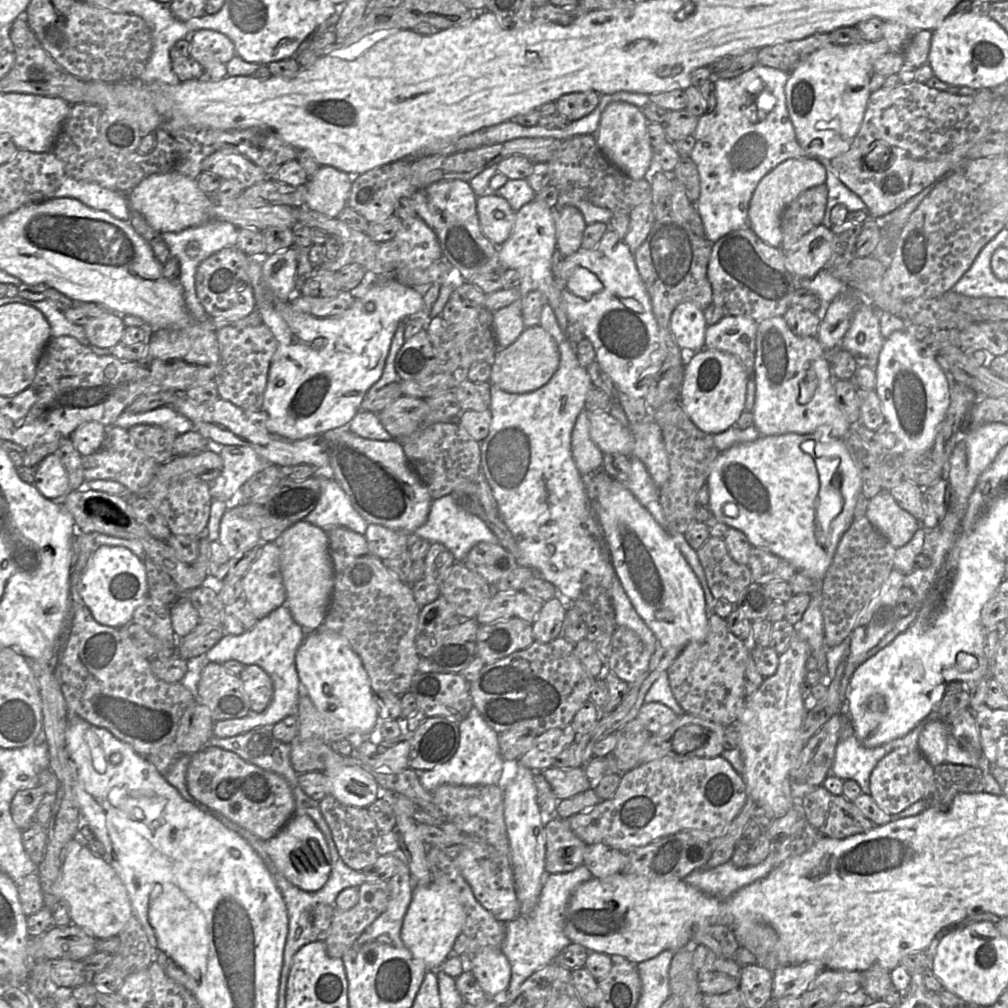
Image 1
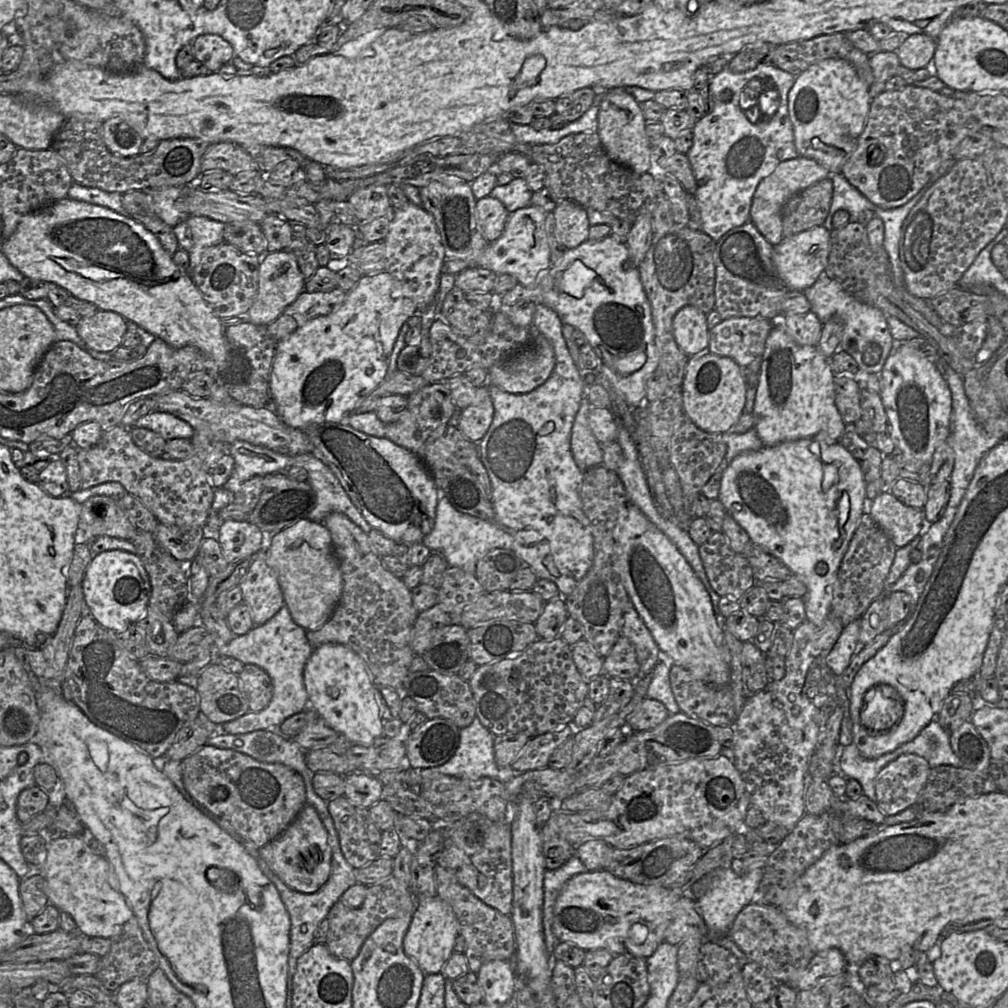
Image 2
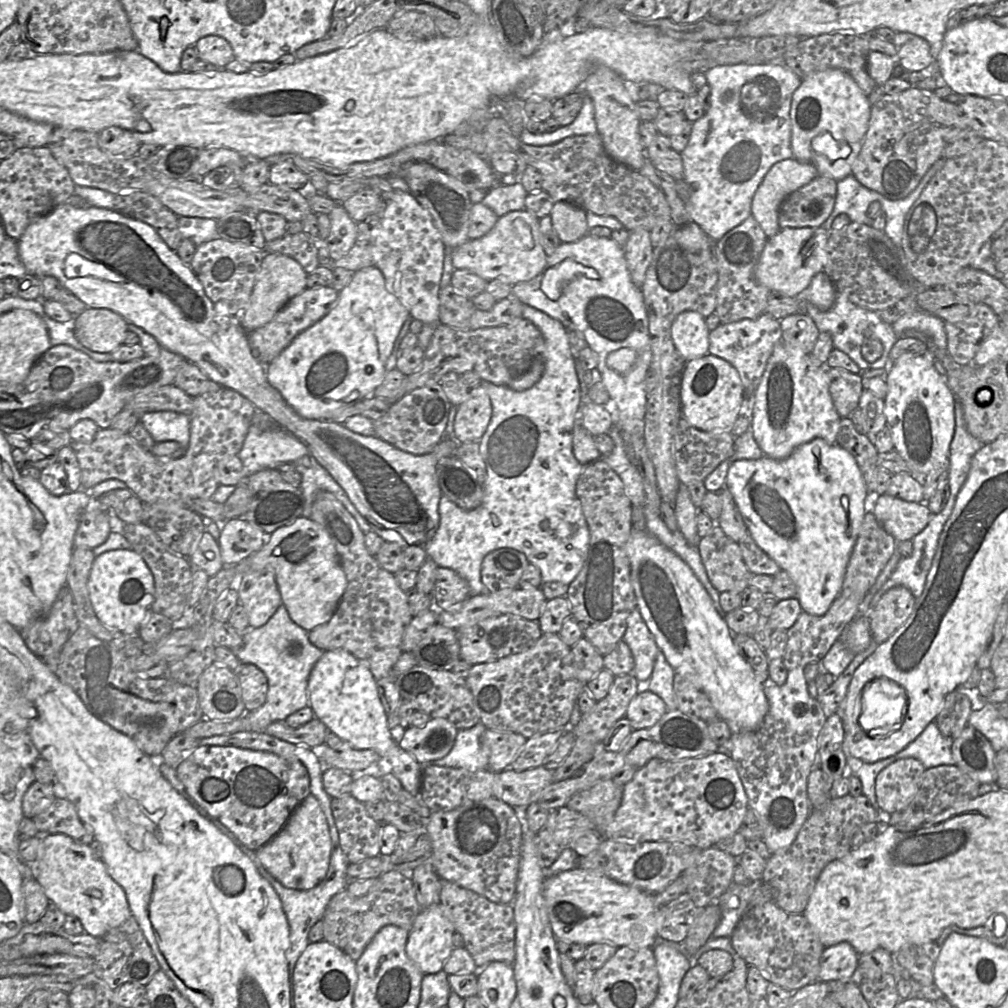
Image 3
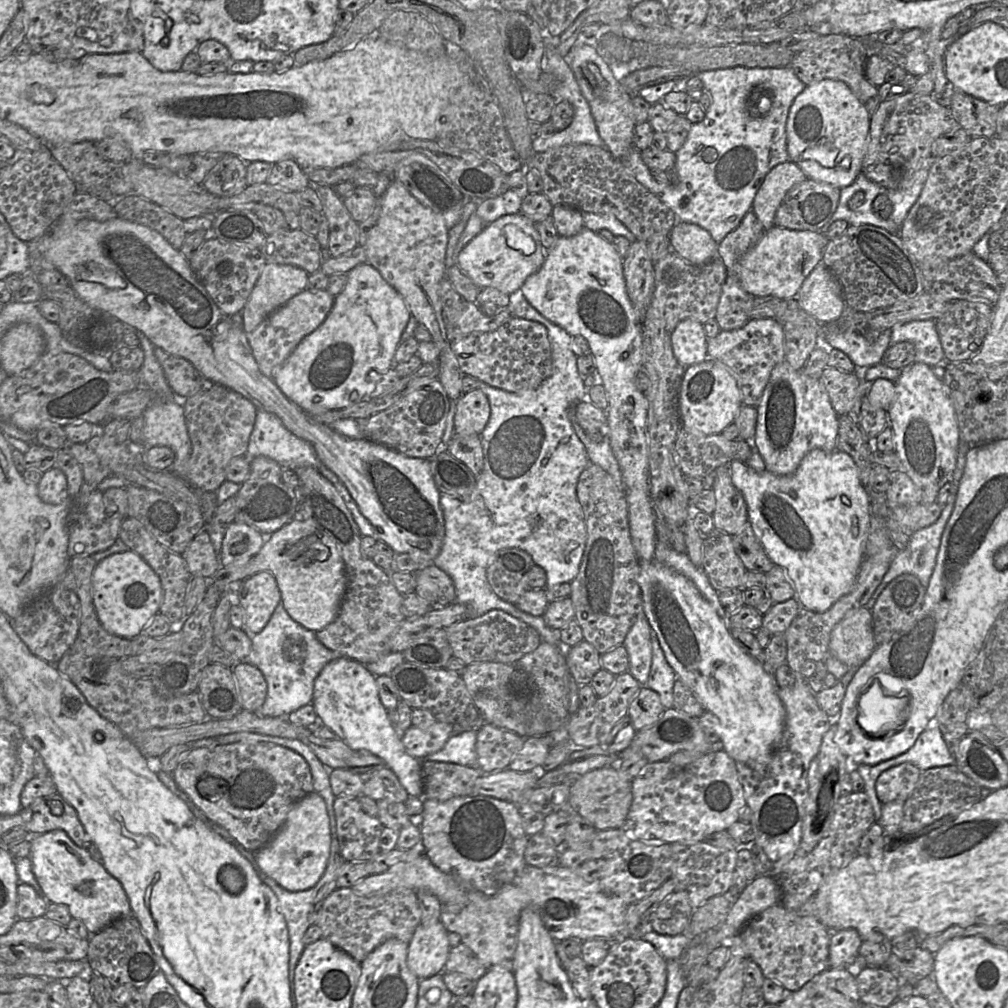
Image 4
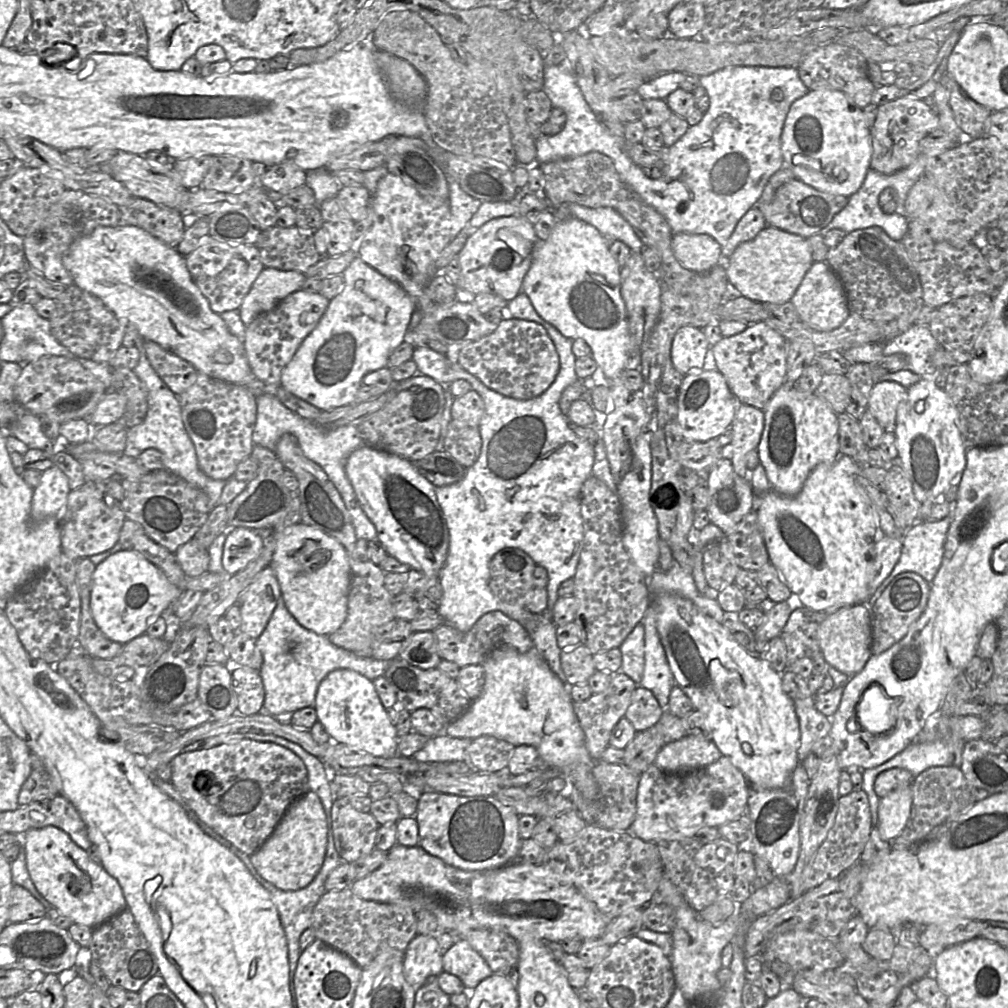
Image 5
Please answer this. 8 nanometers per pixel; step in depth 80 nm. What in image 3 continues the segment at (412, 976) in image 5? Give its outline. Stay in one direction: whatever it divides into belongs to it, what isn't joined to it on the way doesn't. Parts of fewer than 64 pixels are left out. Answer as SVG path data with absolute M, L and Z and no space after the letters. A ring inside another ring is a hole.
M440 904L424 908L409 931L406 954L423 975L443 970L454 946L452 922Z

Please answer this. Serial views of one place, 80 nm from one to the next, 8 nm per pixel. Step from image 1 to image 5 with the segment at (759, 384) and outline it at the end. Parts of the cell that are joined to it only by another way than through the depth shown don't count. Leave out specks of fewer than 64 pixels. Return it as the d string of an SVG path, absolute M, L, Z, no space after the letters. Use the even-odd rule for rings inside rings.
M785 383L773 394L763 411L764 429L757 447L760 464L772 490L795 496L817 465L833 463L840 456L837 414L815 393L803 394Z

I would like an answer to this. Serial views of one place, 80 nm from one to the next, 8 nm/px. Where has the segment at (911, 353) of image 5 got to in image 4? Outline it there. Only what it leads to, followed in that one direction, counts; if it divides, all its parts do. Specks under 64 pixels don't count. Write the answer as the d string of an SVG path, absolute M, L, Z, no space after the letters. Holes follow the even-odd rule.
M915 320L896 325L891 330L890 346L911 342L915 347L914 362L922 362L933 368L947 361L935 320Z

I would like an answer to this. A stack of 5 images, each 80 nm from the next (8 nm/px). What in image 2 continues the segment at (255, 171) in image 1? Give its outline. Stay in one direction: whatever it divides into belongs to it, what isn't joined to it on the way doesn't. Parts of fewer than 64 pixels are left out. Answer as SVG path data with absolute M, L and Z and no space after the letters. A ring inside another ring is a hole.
M218 142L210 144L201 158L201 174L212 170L223 170L235 176L241 172L258 171L259 166L244 148L230 142Z

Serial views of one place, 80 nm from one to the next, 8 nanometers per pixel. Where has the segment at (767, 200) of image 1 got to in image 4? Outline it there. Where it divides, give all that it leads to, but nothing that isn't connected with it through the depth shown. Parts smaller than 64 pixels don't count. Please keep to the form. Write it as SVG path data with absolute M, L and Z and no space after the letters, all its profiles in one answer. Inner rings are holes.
M792 161L778 164L765 176L752 204L765 231L775 226L775 215L786 193L806 179L806 174Z

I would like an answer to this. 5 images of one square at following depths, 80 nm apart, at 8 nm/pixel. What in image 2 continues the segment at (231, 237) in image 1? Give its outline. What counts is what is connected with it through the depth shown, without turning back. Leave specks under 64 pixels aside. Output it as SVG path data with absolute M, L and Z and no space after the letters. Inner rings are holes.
M189 216L173 227L179 247L189 255L187 272L191 277L203 252L209 247L224 243L224 227L224 223L204 216Z

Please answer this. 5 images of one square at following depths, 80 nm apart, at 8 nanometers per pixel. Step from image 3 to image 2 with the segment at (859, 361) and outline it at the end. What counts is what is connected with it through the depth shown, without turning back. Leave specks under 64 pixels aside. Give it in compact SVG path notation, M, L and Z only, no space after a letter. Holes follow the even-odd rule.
M824 272L821 273L816 282L803 290L806 298L810 302L811 312L813 312L822 324L825 324L833 317L838 317L843 324L843 335L836 352L845 351L857 363L860 376L869 373L880 374L882 368L895 347L895 340L892 338L886 316L878 308L869 305L846 292L839 283L831 280ZM868 343L877 343L882 354L879 361L874 365L866 365L863 361L863 352Z

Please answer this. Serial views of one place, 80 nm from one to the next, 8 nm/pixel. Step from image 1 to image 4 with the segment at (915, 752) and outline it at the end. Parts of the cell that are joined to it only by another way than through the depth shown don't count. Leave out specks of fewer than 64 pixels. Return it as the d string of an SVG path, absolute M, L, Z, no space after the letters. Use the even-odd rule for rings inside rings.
M902 763L883 771L876 781L876 794L880 803L906 801L914 791L921 772L912 763Z

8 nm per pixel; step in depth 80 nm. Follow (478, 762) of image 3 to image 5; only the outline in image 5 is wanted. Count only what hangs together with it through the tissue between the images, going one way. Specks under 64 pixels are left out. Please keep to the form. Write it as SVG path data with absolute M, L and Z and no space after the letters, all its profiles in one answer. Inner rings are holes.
M446 734L429 738L424 747L413 755L419 762L467 761L467 748L473 739L454 738Z

